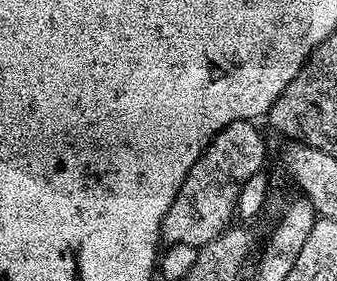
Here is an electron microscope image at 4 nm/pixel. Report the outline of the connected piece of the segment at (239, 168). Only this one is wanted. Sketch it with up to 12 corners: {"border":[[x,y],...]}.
{"border":[[227,124],[191,164],[161,225],[166,247],[230,229],[265,138]]}

